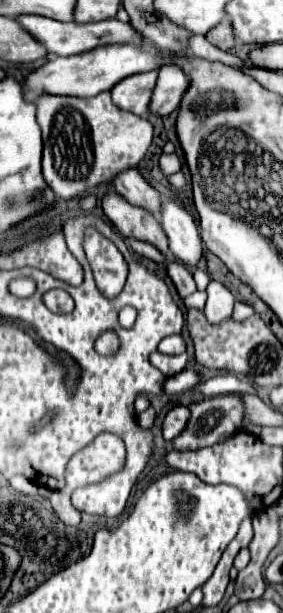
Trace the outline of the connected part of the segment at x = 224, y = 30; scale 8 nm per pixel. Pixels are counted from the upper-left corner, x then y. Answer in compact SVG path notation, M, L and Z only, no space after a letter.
M224 18L214 30L210 30L206 38L220 50L232 50L236 44L236 38L232 34L232 22L228 22L228 18Z

